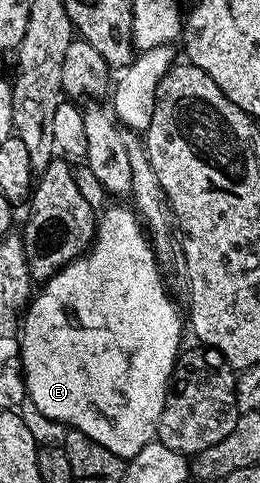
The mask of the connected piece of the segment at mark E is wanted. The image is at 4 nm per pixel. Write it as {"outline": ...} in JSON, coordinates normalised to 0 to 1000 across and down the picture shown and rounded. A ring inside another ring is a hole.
{"outline":[[[435,420],[423,433],[385,435],[365,497],[342,509],[342,522],[296,532],[269,549],[246,549],[208,573],[169,584],[158,609],[115,621],[88,648],[88,704],[81,716],[81,760],[96,812],[108,828],[188,872],[238,872],[265,888],[300,888],[319,901],[365,909],[365,917],[396,917],[412,934],[442,934],[442,942],[485,950],[550,934],[565,915],[604,903],[612,859],[627,859],[635,822],[654,810],[658,791],[673,778],[673,749],[700,729],[696,673],[704,681],[704,648],[681,642],[673,625],[650,617],[650,598],[619,576],[623,551],[612,547],[604,526],[588,522],[585,505],[542,464],[542,451],[492,422]]]}

